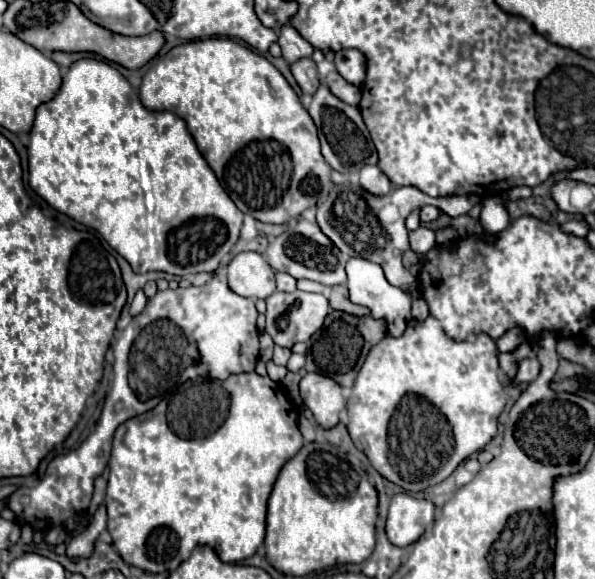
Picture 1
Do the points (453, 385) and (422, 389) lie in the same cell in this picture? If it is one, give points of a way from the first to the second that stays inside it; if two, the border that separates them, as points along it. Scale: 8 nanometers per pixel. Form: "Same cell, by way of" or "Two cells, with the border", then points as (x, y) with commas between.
Same cell, by way of (438, 391)

